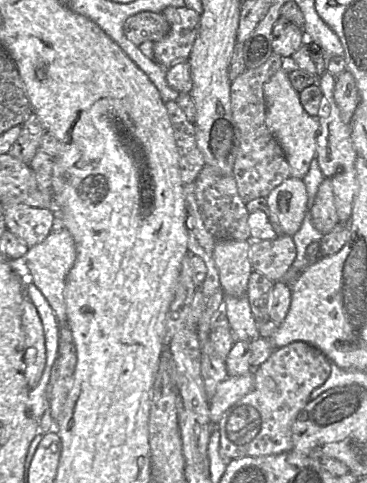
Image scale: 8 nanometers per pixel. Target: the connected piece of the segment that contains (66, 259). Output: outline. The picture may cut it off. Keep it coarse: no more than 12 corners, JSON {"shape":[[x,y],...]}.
{"shape":[[55,227],[22,262],[50,304],[68,326],[64,289],[76,261],[74,239]]}

